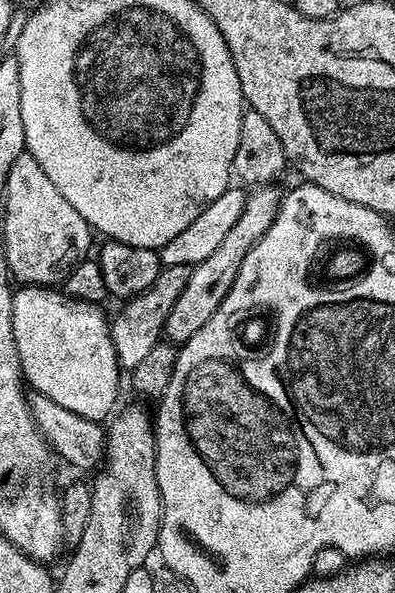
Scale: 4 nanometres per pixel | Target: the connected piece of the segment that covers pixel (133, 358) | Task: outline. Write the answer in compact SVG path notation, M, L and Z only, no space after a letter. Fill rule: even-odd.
M182 267L171 268L169 273L158 277L154 286L148 291L129 298L123 304L126 306L110 321L112 347L123 370L134 369L136 363L142 362L147 357L148 351L152 351L152 347L156 347L163 340L168 311L172 311L176 299L180 299L180 291L184 291L190 278L189 272Z

